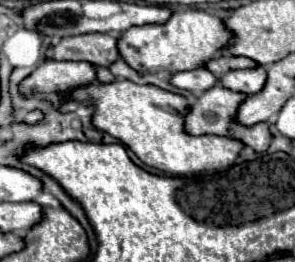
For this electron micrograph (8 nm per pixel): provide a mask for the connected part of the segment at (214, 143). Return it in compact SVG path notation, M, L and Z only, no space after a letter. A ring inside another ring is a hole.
M113 80L111 84L91 82L85 86L75 86L69 92L59 92L61 102L81 102L91 106L95 112L91 116L91 124L121 140L127 148L131 148L137 158L165 174L185 176L207 170L223 170L229 168L243 144L231 138L219 136L189 136L183 132L183 116L187 114L187 102L179 94L165 92L157 86L141 86L131 80Z

